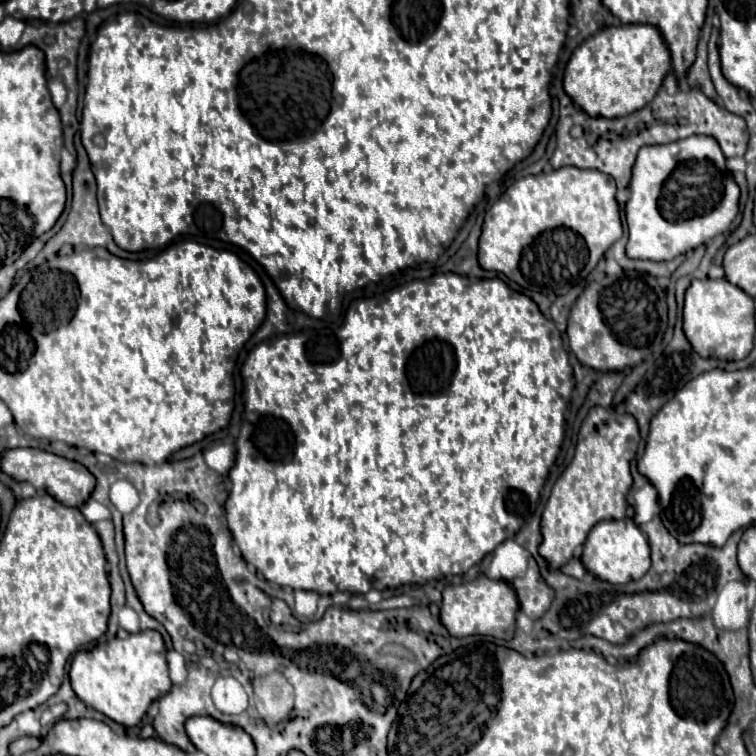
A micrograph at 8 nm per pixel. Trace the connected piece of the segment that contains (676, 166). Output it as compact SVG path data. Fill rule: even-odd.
M706 135L642 147L628 189L626 255L630 259L670 261L724 233L738 213L740 189L726 171L726 159L716 139Z

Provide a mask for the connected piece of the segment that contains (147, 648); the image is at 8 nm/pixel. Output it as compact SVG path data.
M158 631L132 633L126 639L110 639L108 643L96 645L92 651L80 651L72 659L68 675L78 699L124 727L136 727L150 703L166 695L172 687L166 647Z

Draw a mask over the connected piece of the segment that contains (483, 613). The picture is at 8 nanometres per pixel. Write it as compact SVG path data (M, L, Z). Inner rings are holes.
M478 577L472 583L448 585L442 591L440 621L444 623L444 627L452 637L490 635L508 641L514 637L516 631L516 611L518 611L518 599L512 585L506 581Z

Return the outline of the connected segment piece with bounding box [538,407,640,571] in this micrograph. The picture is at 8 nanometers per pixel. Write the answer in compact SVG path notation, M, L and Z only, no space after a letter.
M592 407L588 411L578 433L574 459L554 483L542 513L542 541L538 545L538 553L544 557L550 571L562 569L578 553L588 531L596 523L606 519L624 519L626 493L632 485L630 459L636 455L638 441L640 433L632 415L602 407Z

